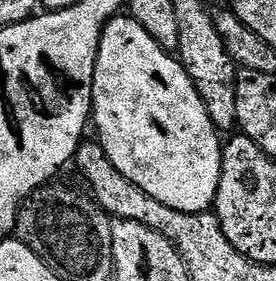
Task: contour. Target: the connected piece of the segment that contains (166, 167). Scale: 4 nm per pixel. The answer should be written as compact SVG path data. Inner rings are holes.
M116 17L110 19L107 28L103 30L103 36L99 42L99 52L97 53L97 65L93 73L91 109L93 112L93 127L99 130L97 141L105 149L109 161L113 161L113 165L117 165L119 172L129 181L133 181L133 185L137 185L142 191L149 193L149 197L161 201L161 205L169 205L169 209L177 209L181 213L210 212L214 208L217 185L221 177L221 161L223 160L223 143L221 142L220 132L216 131L205 105L193 85L193 81L185 73L183 64L172 52L166 51L161 45L157 45L157 41L153 41L153 37L149 37L149 33L145 33L142 25L133 18Z

